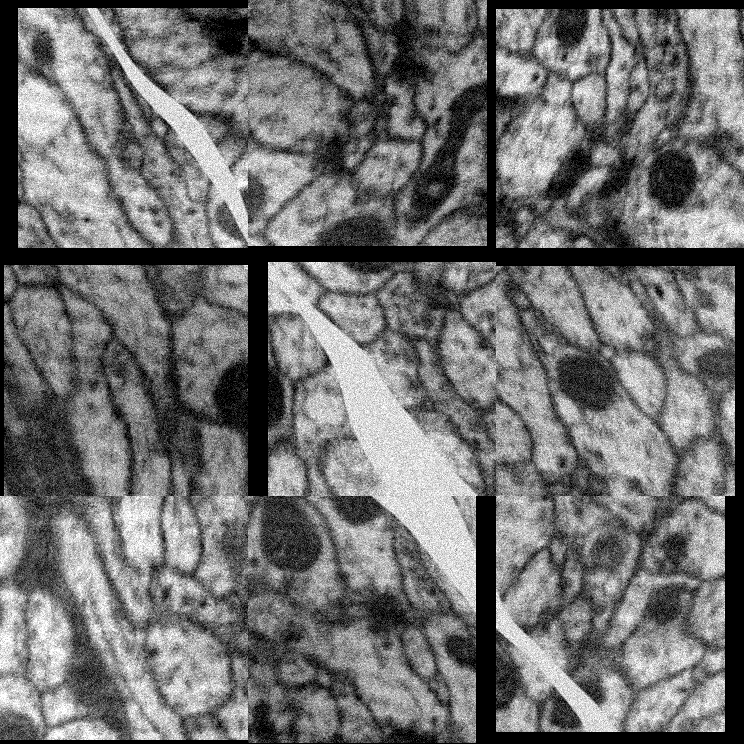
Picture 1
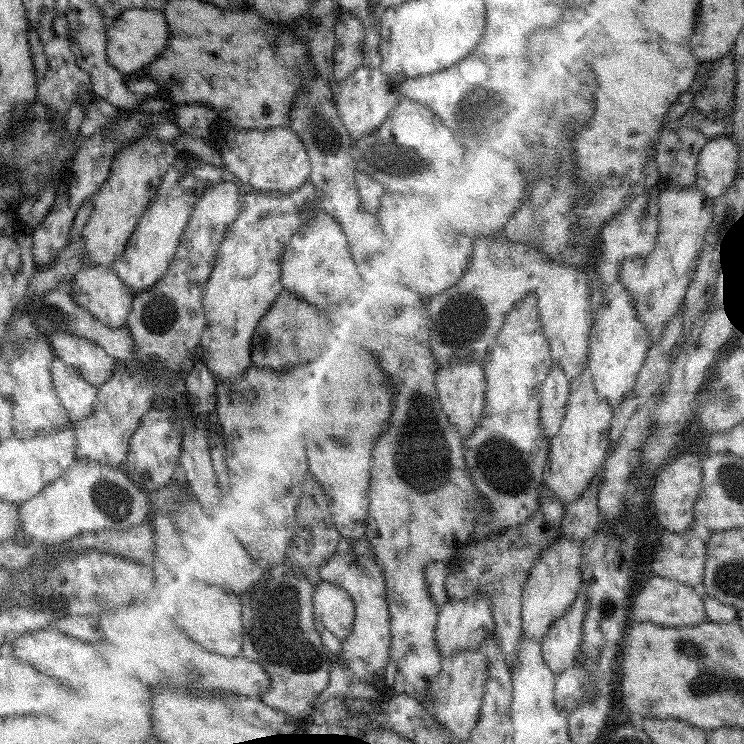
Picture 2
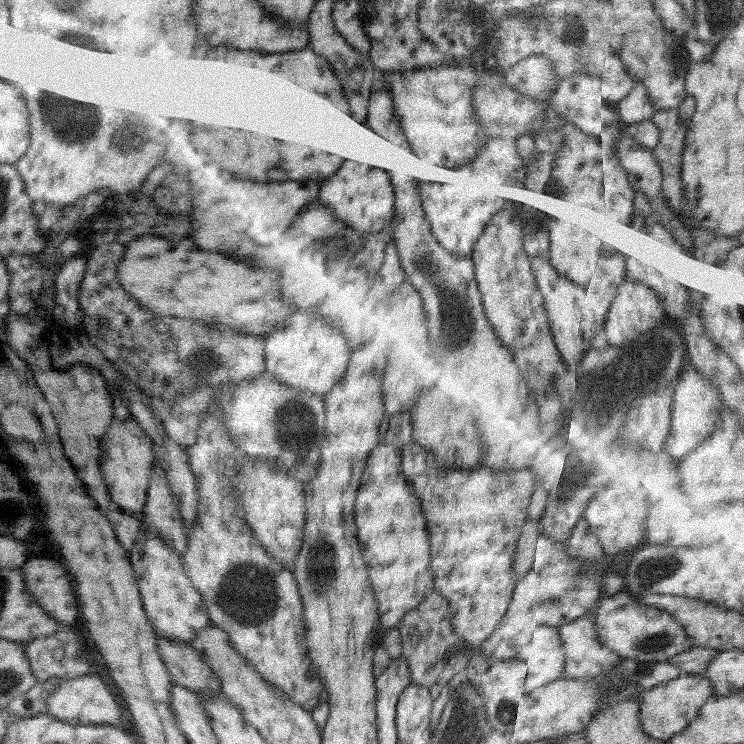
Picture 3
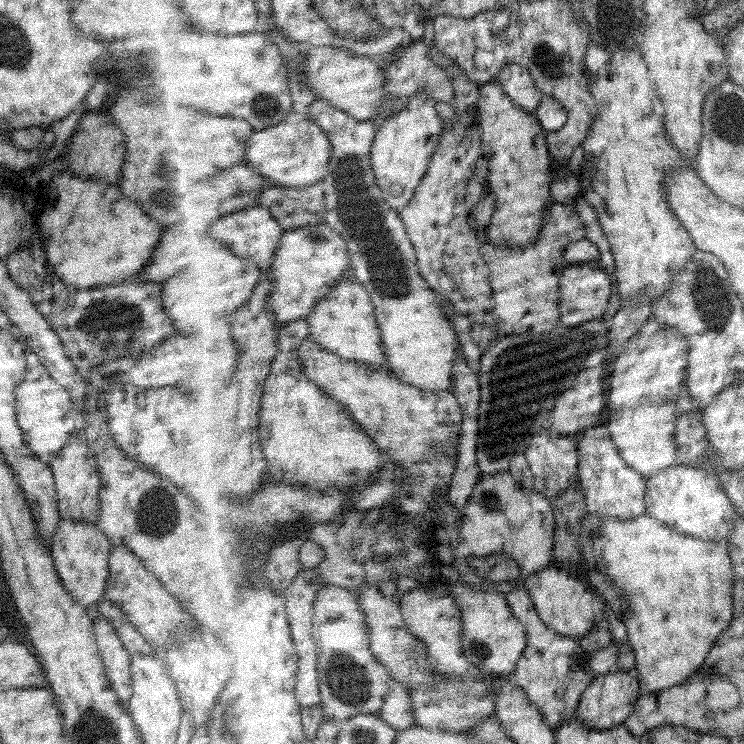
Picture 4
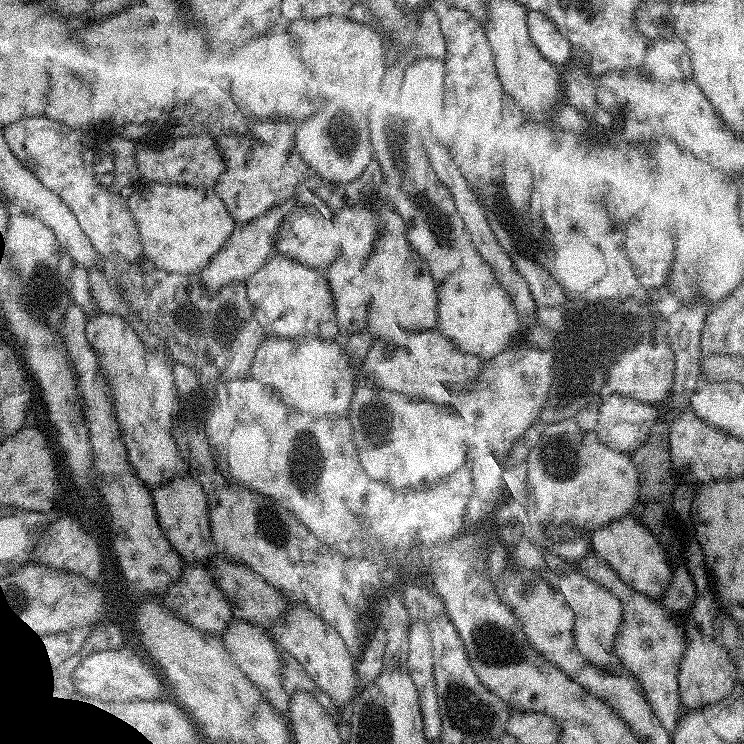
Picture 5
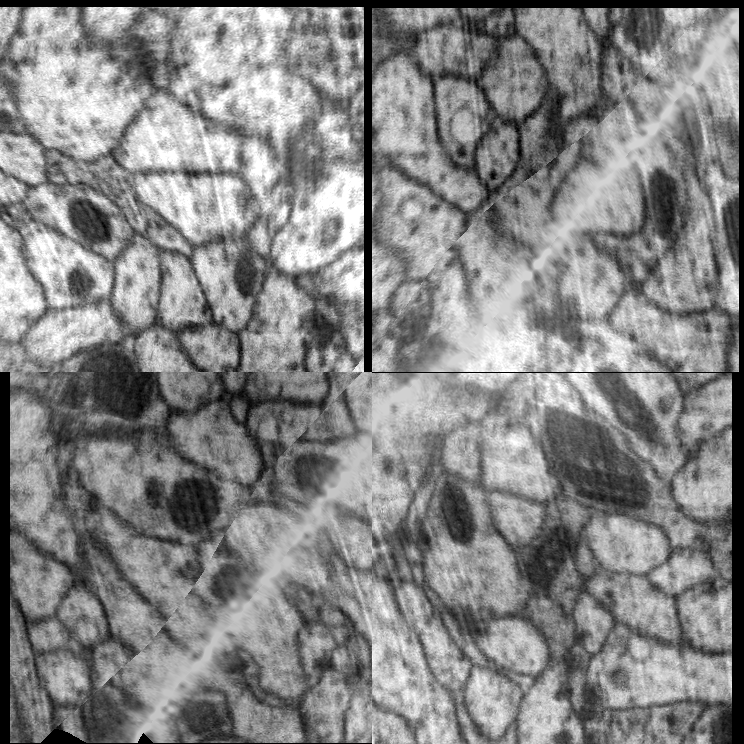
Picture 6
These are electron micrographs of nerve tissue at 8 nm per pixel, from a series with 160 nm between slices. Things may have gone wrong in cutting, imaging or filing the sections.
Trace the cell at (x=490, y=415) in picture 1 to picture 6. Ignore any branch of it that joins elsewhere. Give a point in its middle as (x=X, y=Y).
(x=272, y=349)

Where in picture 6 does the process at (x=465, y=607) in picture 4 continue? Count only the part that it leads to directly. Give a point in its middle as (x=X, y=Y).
(x=494, y=703)

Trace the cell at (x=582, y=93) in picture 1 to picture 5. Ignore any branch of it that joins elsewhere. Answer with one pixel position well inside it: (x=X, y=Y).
(x=547, y=39)

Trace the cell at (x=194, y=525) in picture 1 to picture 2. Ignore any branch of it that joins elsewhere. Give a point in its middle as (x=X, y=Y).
(x=554, y=389)

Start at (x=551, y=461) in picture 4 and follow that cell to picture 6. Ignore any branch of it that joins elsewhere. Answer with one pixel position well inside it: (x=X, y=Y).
(x=514, y=517)

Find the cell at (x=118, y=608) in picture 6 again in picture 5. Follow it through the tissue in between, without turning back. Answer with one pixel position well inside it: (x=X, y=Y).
(x=322, y=651)

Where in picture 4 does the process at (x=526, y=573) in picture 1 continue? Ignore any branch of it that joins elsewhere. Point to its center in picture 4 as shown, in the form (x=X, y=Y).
(x=500, y=516)

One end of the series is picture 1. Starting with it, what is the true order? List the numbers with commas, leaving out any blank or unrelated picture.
1, 2, 3, 4, 5, 6

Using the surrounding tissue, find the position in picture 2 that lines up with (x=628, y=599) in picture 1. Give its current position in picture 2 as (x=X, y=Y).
(x=155, y=540)

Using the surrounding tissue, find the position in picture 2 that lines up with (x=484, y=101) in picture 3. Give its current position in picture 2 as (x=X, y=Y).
(x=254, y=62)

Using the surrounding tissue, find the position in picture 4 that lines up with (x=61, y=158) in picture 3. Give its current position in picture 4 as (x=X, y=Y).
(x=3, y=83)

